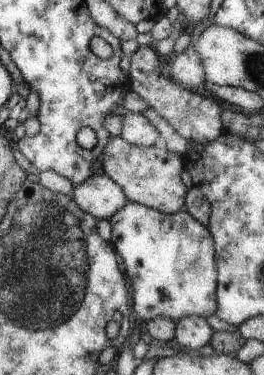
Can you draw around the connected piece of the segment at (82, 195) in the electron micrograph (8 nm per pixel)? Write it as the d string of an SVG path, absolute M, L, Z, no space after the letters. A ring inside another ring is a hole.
M94 174L86 181L73 186L72 198L83 212L93 215L97 220L109 220L129 201L124 190L106 174Z

